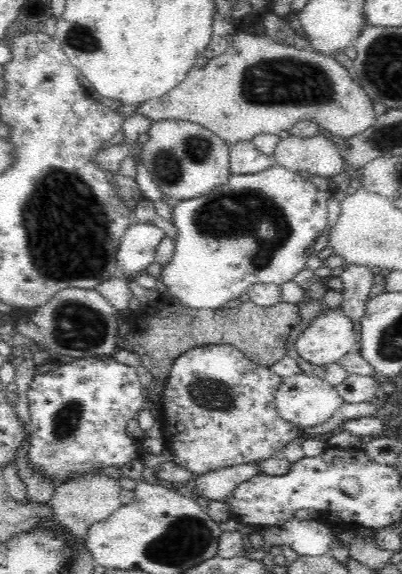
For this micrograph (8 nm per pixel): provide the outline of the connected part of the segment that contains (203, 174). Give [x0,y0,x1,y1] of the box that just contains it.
[139,120,233,201]

